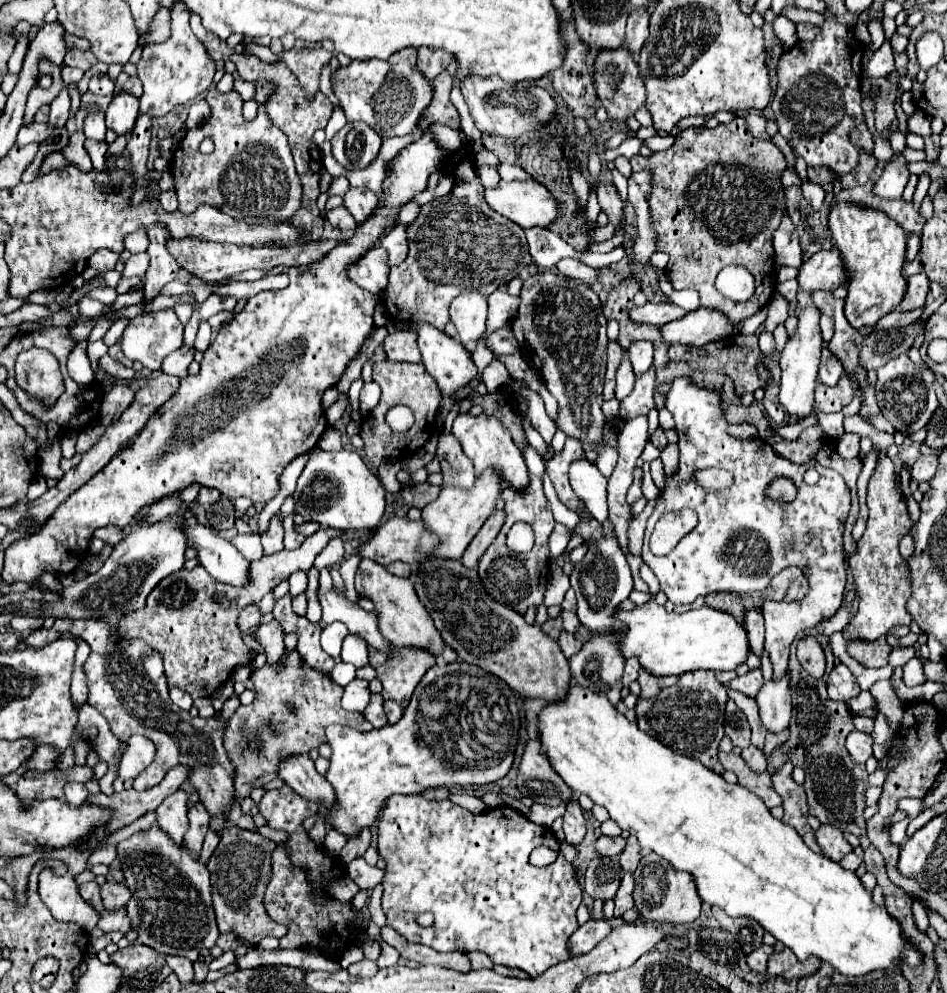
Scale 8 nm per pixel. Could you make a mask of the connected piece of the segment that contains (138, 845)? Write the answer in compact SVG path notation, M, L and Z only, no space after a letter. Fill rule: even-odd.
M151 825L117 843L117 859L131 891L127 915L137 931L135 943L149 945L163 955L181 955L189 961L195 961L201 949L215 945L219 931L211 905L209 869L203 863L175 845L159 825Z

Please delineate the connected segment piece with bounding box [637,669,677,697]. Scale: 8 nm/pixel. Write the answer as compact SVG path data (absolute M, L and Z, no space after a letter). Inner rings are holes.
M641 669L637 681L641 683L641 697L653 697L653 695L657 695L661 689L675 685L675 683L677 683L677 677L655 677L655 675L651 675L649 671Z

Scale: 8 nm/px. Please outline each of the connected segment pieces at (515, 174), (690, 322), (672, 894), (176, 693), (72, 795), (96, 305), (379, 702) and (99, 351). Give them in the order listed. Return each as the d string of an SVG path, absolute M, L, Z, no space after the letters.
M501 163L497 166L496 169L501 178L505 181L527 181L532 179L531 175L529 175L523 168L519 167L518 165Z
M699 307L697 311L691 311L685 317L663 325L661 335L667 345L685 343L701 347L711 341L739 335L739 325L733 325L719 309Z
M649 853L641 859L641 865L635 871L635 907L639 909L643 919L655 921L655 923L693 923L699 917L701 911L701 897L697 893L697 887L693 883L693 877L685 871L673 869L663 857Z
M171 687L171 689L169 689L169 695L171 695L171 701L173 701L177 707L181 707L181 709L185 709L185 711L191 709L193 699L191 699L191 695L189 695L187 691L177 689L177 687Z
M67 783L65 785L65 801L69 801L69 805L79 807L85 803L87 797L89 797L89 793L83 783Z
M85 295L85 297L77 303L77 309L79 309L79 315L81 315L81 317L95 319L95 317L99 317L99 315L103 313L105 305L103 305L103 303L99 303L97 299L93 299L93 297Z
M371 695L371 703L367 705L367 709L363 711L363 717L375 727L381 729L387 725L387 717L383 713L383 697L381 695Z
M98 340L93 343L90 343L87 347L87 356L90 360L91 367L93 369L93 372L95 373L97 370L97 365L99 362L99 359L107 354L108 347L103 342L103 340Z

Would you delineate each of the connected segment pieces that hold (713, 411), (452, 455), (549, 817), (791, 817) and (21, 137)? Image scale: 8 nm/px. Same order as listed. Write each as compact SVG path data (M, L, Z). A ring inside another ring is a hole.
M677 377L673 381L671 391L666 394L665 408L673 415L675 421L675 431L678 434L679 471L673 477L665 479L665 487L661 489L657 497L657 509L647 521L647 531L645 531L645 543L643 543L643 561L649 565L649 569L657 575L661 589L667 593L669 601L677 603L693 603L699 595L709 595L709 593L719 593L719 591L741 591L741 593L751 593L751 591L763 591L771 579L781 573L785 567L799 567L803 575L809 581L809 593L801 601L765 601L763 617L765 617L765 649L773 661L773 671L775 677L787 671L787 659L789 659L789 645L793 643L795 635L803 629L815 627L821 619L831 619L843 599L845 583L847 583L847 557L843 551L843 529L845 529L845 519L849 515L849 489L839 473L833 469L821 467L817 463L805 463L805 465L795 465L787 461L785 457L777 455L773 447L763 441L761 437L753 439L739 439L729 435L727 431L727 421L725 413L721 407L721 395L715 389L703 389L697 387L689 377ZM707 467L719 467L727 469L731 475L735 475L733 485L721 491L707 491L695 481L695 473ZM815 467L819 471L819 481L815 485L805 485L803 483L803 473ZM777 477L787 477L795 483L797 487L797 497L789 503L777 503L765 495L767 483L771 483ZM691 507L699 515L699 525L685 535L679 545L665 557L657 557L649 549L649 537L653 533L653 527L657 519L667 513L667 511L677 511Z
M441 433L437 443L437 459L441 463L443 481L461 487L473 487L475 471L471 459L461 451L453 433Z
M535 803L531 807L531 821L539 823L539 825L551 825L557 817L561 817L565 813L565 805L557 805L557 807L549 807L549 805L539 805Z
M785 763L781 773L773 775L773 785L775 785L775 791L783 797L783 809L785 809L785 815L783 815L783 823L791 825L801 837L803 841L807 843L809 849L813 849L815 853L821 853L819 845L815 843L815 833L813 829L809 827L807 823L807 815L809 815L809 807L807 807L807 801L805 801L805 791L801 785L797 785L793 779L791 779L791 771L793 771L793 765L791 763Z
M36 123L31 125L23 125L17 134L16 142L20 146L25 146L29 143L42 143L52 133L52 128L47 123Z

